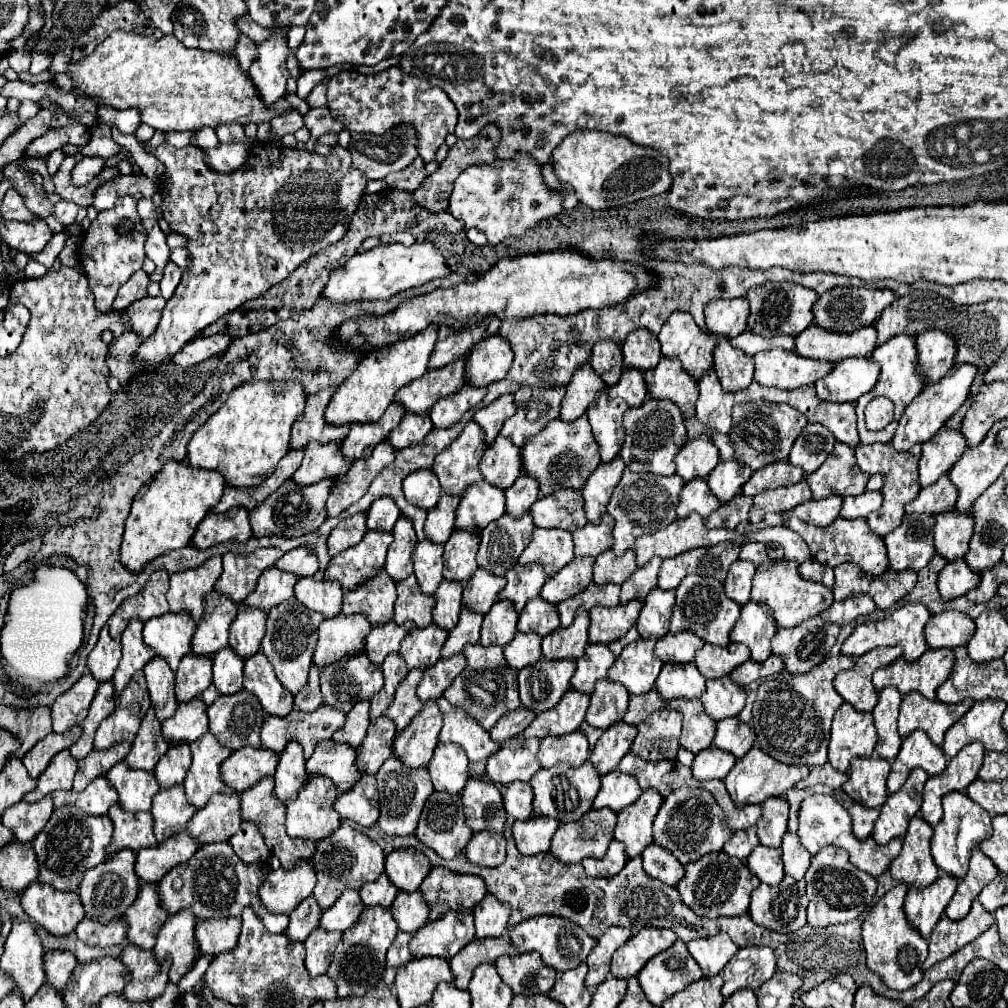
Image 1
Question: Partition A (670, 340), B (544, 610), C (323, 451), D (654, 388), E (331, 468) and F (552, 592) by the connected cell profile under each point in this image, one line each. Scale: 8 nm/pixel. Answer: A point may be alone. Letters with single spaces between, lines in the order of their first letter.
A
B
C E
D
F

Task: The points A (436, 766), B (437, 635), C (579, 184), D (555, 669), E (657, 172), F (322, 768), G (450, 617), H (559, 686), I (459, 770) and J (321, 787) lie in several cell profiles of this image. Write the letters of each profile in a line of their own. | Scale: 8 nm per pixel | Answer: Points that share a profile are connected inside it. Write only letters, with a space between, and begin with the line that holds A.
A I
B
C E
D H
F
G
J

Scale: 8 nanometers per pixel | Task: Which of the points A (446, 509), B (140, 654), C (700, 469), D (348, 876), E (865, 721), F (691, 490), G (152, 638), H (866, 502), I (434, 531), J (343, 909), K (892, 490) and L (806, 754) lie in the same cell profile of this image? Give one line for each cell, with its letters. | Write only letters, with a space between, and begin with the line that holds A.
A I
B
C
D
E
F
G
H
J
K
L

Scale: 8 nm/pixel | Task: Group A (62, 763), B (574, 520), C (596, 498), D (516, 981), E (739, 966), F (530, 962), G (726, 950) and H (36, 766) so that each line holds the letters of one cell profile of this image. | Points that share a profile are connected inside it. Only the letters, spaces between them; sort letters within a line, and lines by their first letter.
A
B
C
D F
E
G
H

